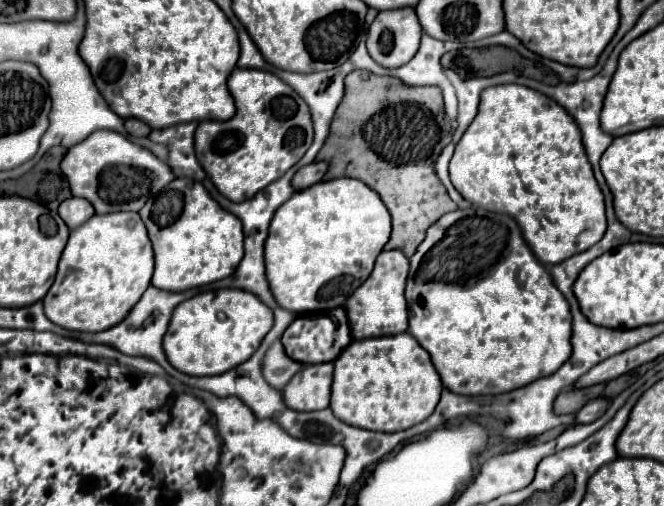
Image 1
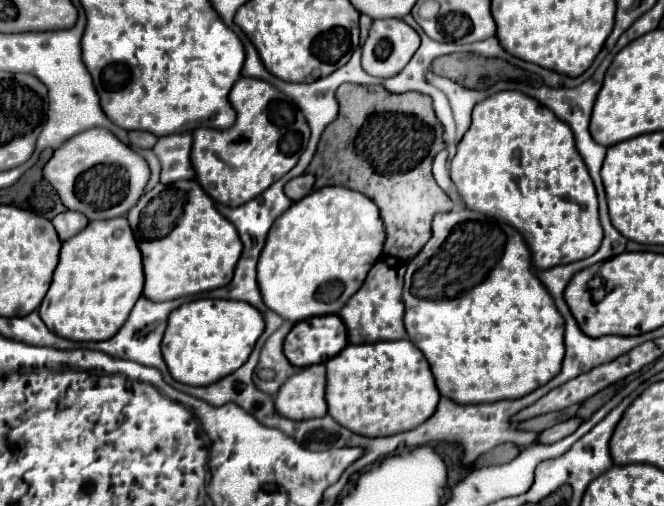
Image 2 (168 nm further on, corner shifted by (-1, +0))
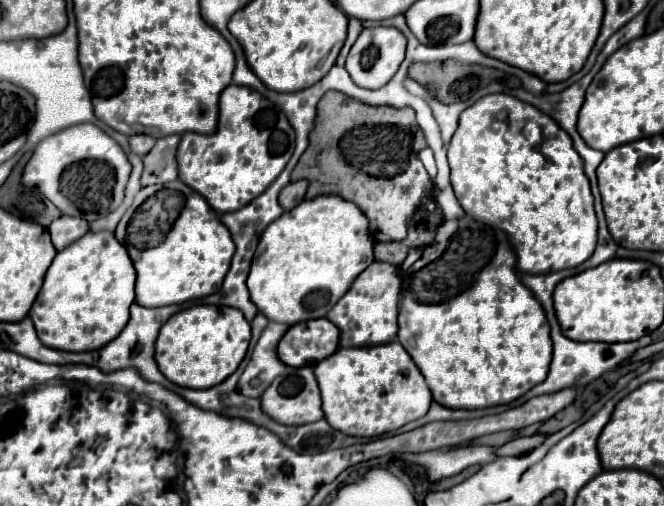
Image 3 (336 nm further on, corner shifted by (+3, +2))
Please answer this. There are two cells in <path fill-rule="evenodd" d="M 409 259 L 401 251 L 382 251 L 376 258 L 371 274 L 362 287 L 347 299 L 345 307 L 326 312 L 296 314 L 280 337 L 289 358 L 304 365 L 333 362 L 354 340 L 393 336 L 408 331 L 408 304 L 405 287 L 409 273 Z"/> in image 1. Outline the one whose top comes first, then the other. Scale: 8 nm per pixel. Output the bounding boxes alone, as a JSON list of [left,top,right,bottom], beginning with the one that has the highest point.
[[345,251,409,340],[280,307,352,366]]

